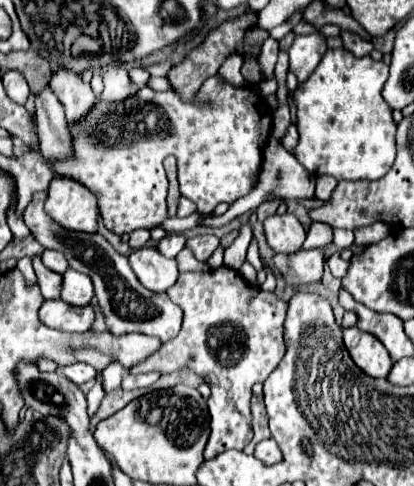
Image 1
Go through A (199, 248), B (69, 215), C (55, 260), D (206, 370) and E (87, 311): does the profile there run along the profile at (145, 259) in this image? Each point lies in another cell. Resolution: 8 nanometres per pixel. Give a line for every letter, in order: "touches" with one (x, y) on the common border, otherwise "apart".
A: apart
B: apart
C: apart
D: touches (174, 282)
E: apart

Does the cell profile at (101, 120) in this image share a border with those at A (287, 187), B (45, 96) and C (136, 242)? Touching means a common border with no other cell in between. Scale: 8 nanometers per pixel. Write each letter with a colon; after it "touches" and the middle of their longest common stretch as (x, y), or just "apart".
A: touches (243, 196)
B: touches (70, 143)
C: touches (139, 229)

